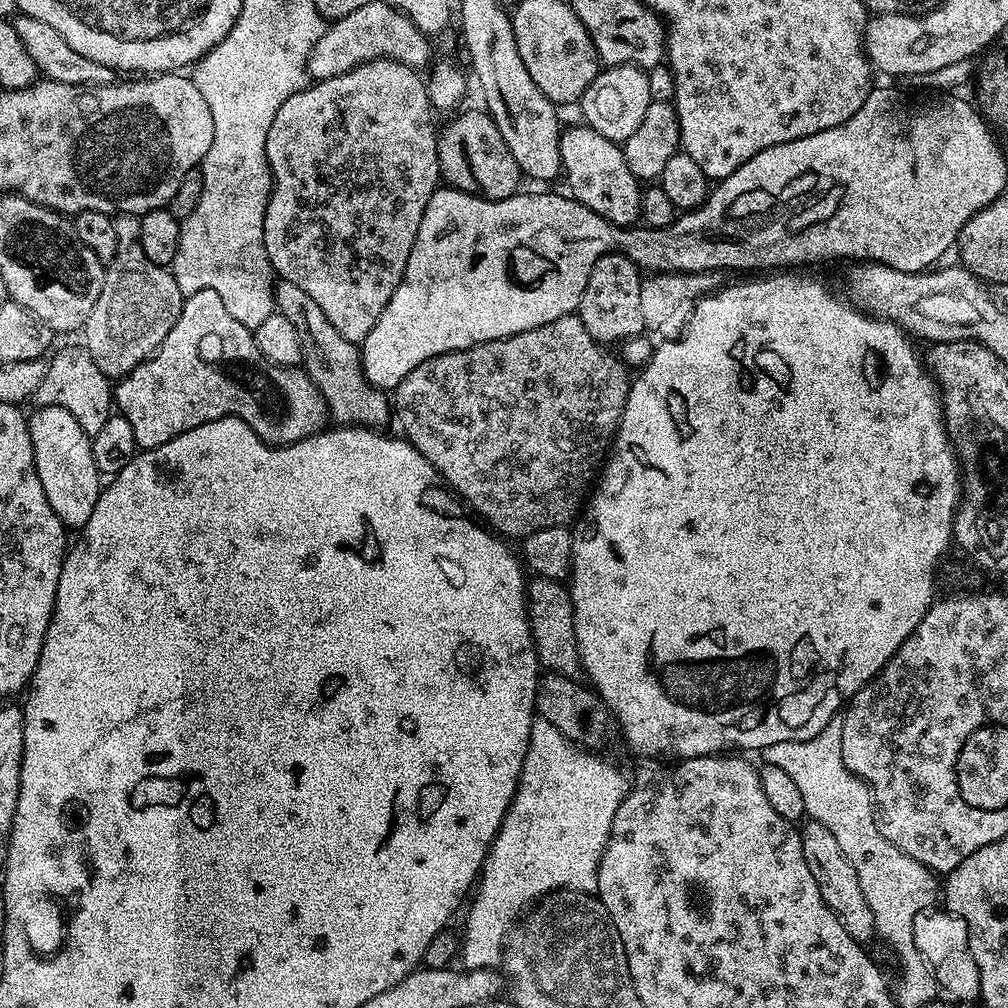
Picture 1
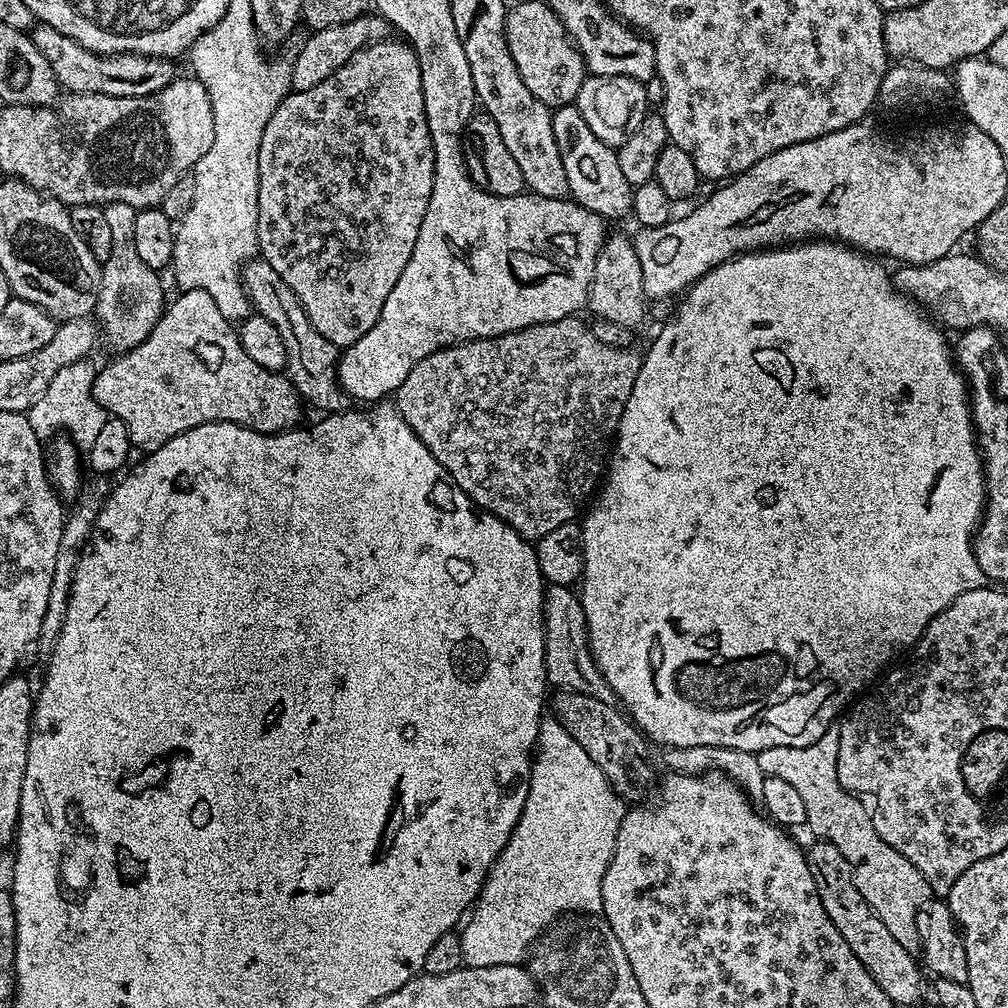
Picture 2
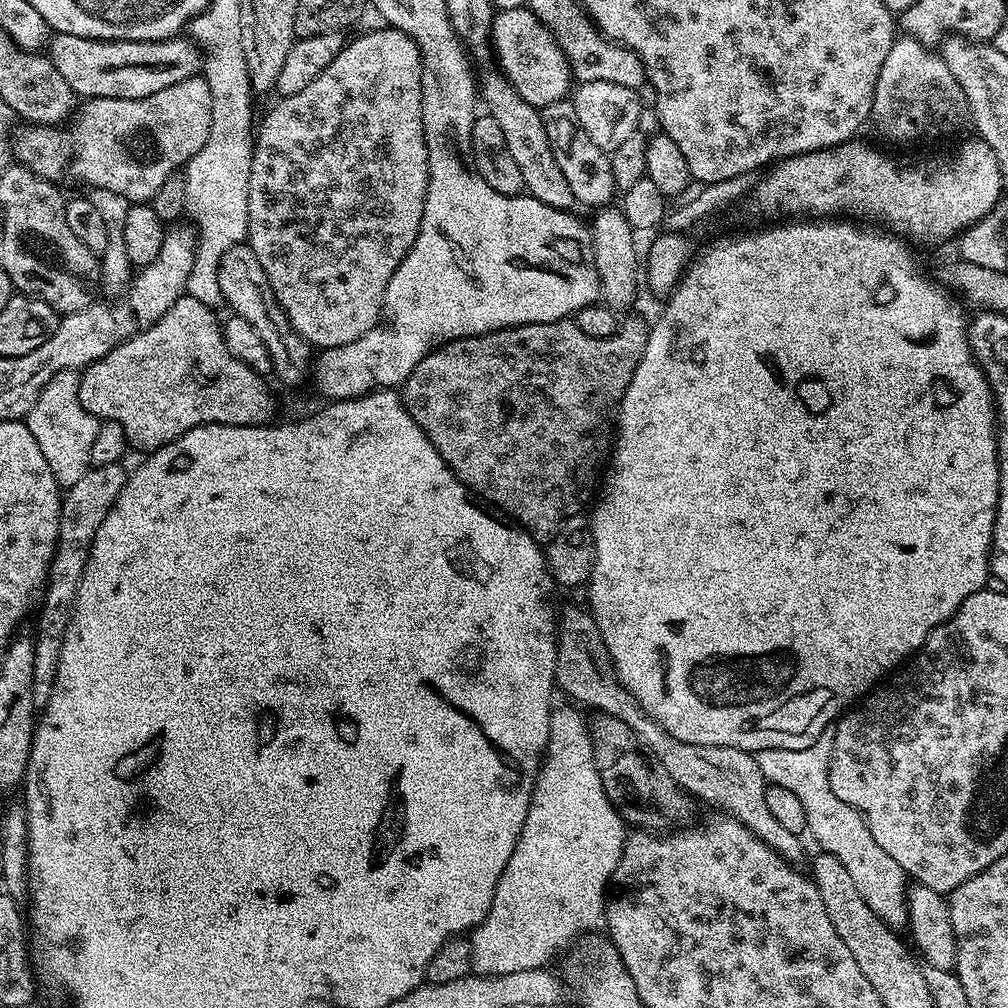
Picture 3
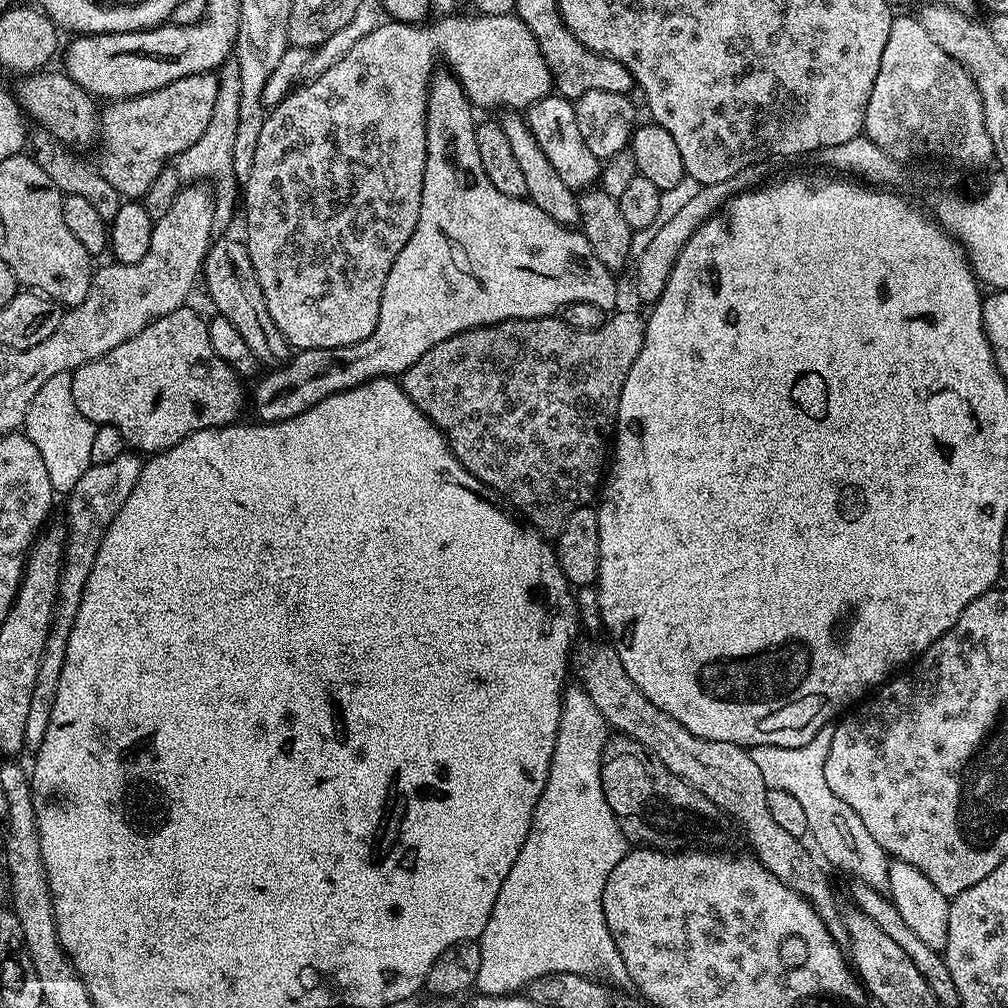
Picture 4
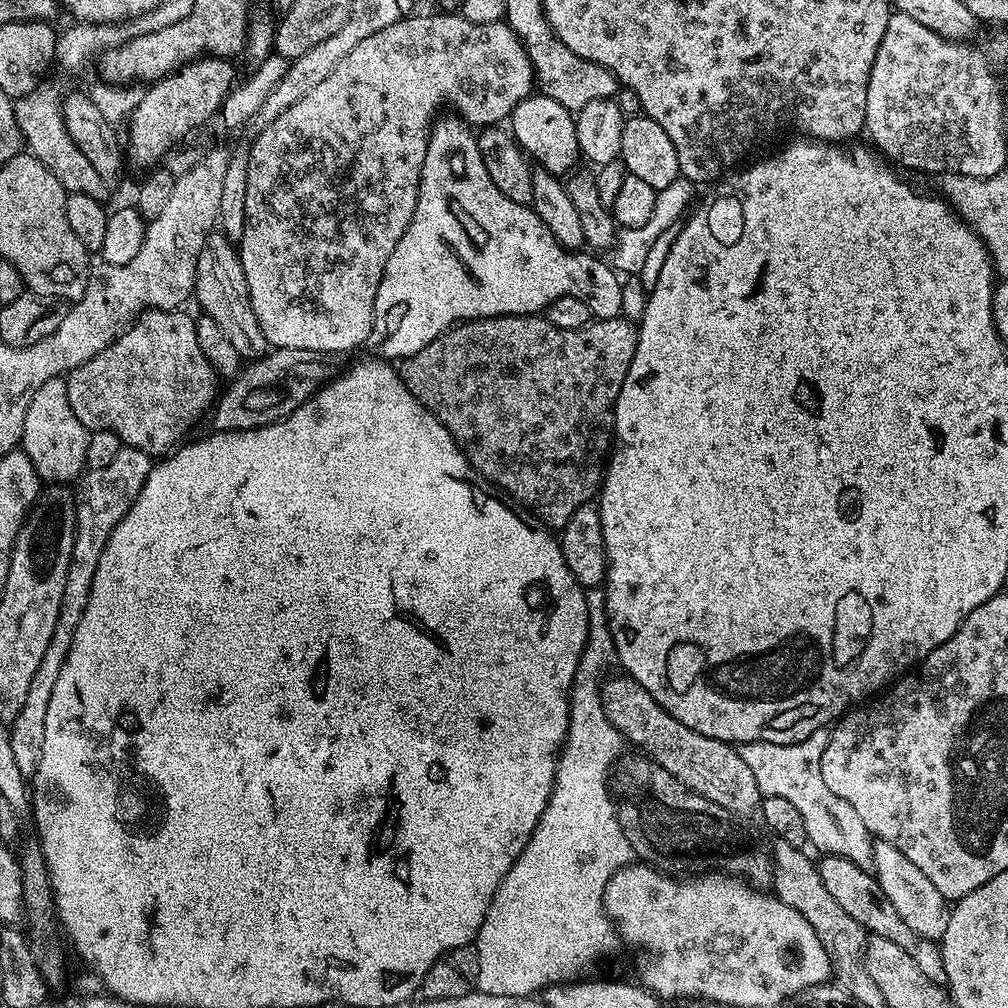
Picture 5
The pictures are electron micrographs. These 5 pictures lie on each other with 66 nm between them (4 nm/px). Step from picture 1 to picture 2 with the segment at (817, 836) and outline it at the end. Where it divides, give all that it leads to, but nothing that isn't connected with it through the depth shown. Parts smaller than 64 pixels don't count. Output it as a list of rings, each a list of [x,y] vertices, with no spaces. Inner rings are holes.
[[[823,838],[815,842],[817,844],[812,849],[807,849],[806,855],[810,874],[814,874],[814,882],[818,886],[818,898],[822,898],[822,907],[826,914],[830,914],[830,922],[838,926],[838,934],[846,938],[846,946],[854,950],[858,962],[866,966],[870,978],[874,978],[874,982],[882,986],[886,998],[890,998],[897,1006],[918,1003],[924,984],[920,981],[922,968],[917,957],[908,952],[906,946],[902,946],[902,942],[898,942],[898,938],[890,934],[890,930],[886,930],[886,922],[882,922],[870,902],[862,898],[858,886],[854,886],[852,881],[850,862],[842,858],[842,850],[838,850],[838,846]]]

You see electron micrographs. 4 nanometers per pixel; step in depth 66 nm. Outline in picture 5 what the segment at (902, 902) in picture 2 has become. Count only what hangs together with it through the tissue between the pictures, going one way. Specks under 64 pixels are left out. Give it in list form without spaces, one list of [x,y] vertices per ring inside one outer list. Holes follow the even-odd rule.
[[[819,728],[810,738],[799,740],[797,744],[775,744],[774,742],[754,742],[739,745],[742,762],[750,766],[754,782],[758,782],[761,797],[780,795],[786,798],[802,814],[805,822],[807,843],[817,848],[817,853],[830,856],[845,856],[854,866],[872,868],[872,845],[874,837],[866,830],[862,818],[850,807],[850,802],[842,802],[838,794],[830,794],[826,782],[822,782],[820,759],[826,750],[828,728]]]

